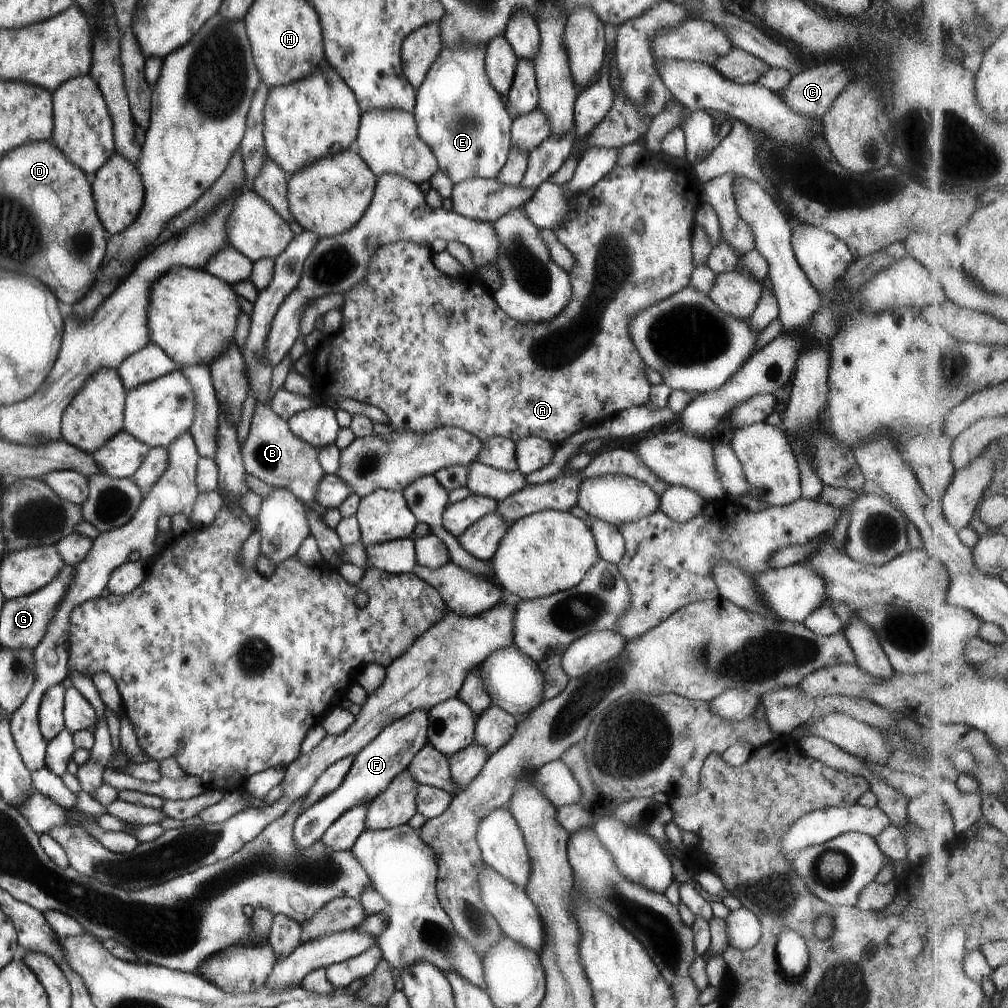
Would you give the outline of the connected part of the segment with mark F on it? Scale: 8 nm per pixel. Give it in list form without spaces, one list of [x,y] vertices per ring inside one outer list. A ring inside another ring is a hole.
[[[414,708],[406,716],[402,715],[392,724],[385,726],[357,755],[350,772],[346,774],[344,782],[326,794],[322,800],[314,802],[302,811],[294,821],[294,846],[298,852],[306,850],[310,844],[320,840],[326,829],[346,810],[356,804],[366,804],[374,800],[388,788],[388,784],[399,776],[412,762],[412,757],[420,748],[428,744],[428,710]]]

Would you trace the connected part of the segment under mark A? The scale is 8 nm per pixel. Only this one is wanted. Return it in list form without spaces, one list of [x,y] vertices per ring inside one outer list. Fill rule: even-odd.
[[[652,159],[638,164],[628,166],[615,166],[606,176],[600,180],[590,190],[578,192],[578,196],[572,200],[570,214],[558,228],[554,228],[554,234],[558,240],[574,256],[574,268],[570,268],[570,280],[572,283],[572,296],[566,308],[544,322],[530,324],[520,322],[507,316],[506,312],[498,306],[496,300],[491,296],[489,290],[482,281],[464,275],[453,277],[444,274],[436,268],[433,260],[433,250],[426,244],[418,244],[412,240],[399,240],[390,244],[384,244],[378,248],[378,252],[370,258],[370,268],[366,268],[366,276],[362,282],[358,282],[354,288],[351,288],[346,294],[343,294],[344,304],[340,309],[342,314],[342,324],[336,334],[325,337],[322,345],[315,348],[313,370],[315,377],[312,379],[314,391],[319,395],[323,403],[326,398],[331,399],[331,404],[335,405],[342,399],[356,400],[370,406],[379,408],[390,418],[390,427],[398,432],[416,432],[416,434],[426,434],[434,432],[434,428],[442,426],[452,428],[462,428],[482,441],[499,436],[509,438],[517,443],[526,436],[538,435],[559,446],[567,438],[584,430],[584,428],[596,427],[603,424],[606,420],[612,419],[618,412],[626,410],[633,406],[647,405],[651,384],[646,378],[646,365],[637,353],[634,342],[630,340],[630,320],[638,312],[644,312],[665,298],[680,292],[689,285],[691,274],[694,270],[693,252],[692,252],[692,235],[696,226],[694,216],[701,204],[700,187],[701,184],[696,181],[691,170],[682,172],[681,169],[675,168],[654,168]],[[641,222],[643,229],[636,230],[636,224]]]

